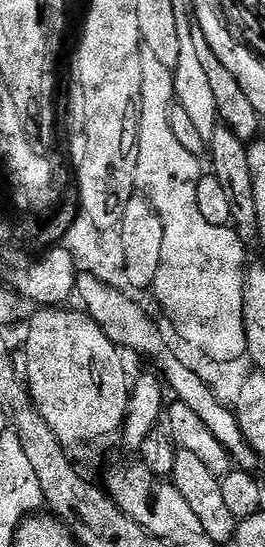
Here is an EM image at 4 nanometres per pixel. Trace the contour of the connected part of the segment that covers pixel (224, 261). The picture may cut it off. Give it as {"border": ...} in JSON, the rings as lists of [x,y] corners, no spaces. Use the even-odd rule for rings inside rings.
{"border":[[[146,45],[141,46],[141,104],[139,106],[139,116],[137,119],[137,172],[135,174],[135,185],[143,194],[145,200],[151,203],[151,207],[159,215],[161,220],[161,227],[159,230],[159,240],[161,242],[161,262],[157,267],[157,278],[154,279],[151,286],[151,294],[155,300],[161,304],[161,309],[164,316],[175,323],[176,330],[181,335],[187,337],[194,345],[198,345],[201,349],[208,350],[209,354],[213,354],[213,358],[230,358],[235,357],[241,353],[241,348],[248,348],[247,335],[242,333],[241,326],[243,323],[243,287],[245,286],[245,270],[247,262],[245,262],[245,249],[247,249],[246,242],[242,241],[237,231],[225,225],[212,225],[211,222],[205,218],[205,213],[201,210],[201,205],[197,202],[197,188],[201,185],[201,165],[197,162],[197,157],[184,145],[183,142],[177,138],[177,133],[173,130],[173,125],[169,122],[169,104],[174,104],[175,83],[173,82],[174,70],[163,67],[158,57],[153,54],[151,47]]]}

